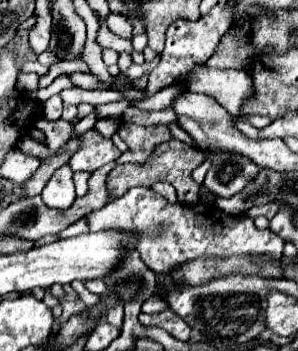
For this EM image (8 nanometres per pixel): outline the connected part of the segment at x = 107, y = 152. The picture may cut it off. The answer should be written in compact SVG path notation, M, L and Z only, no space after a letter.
M89 130L81 136L81 148L69 160L73 172L95 172L103 164L117 160L117 146L105 140L97 130Z

